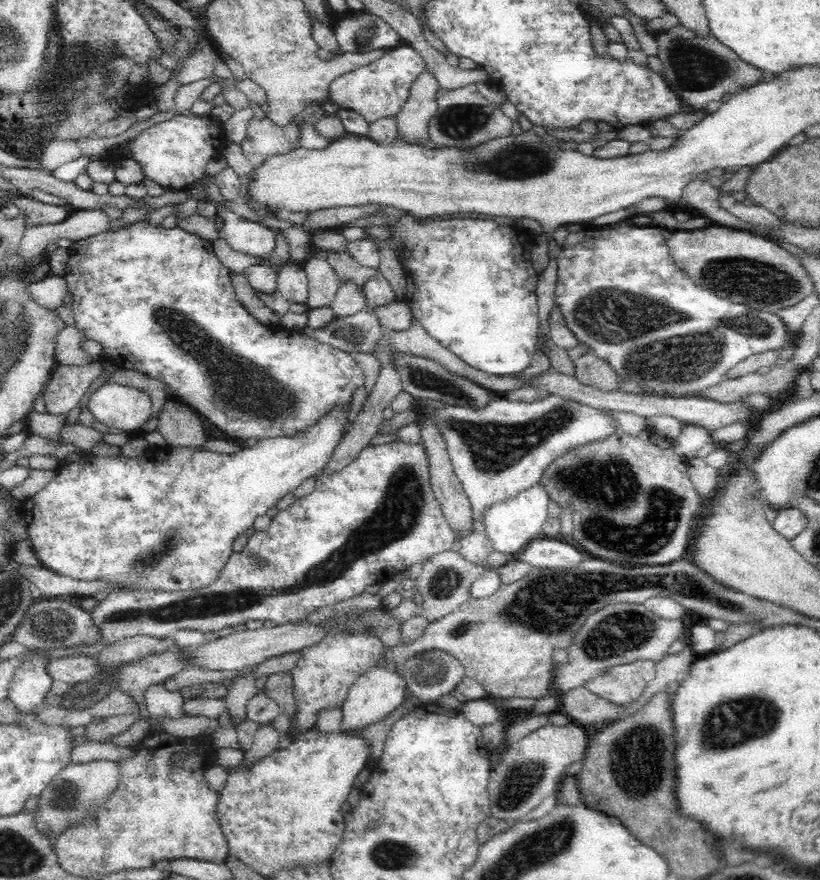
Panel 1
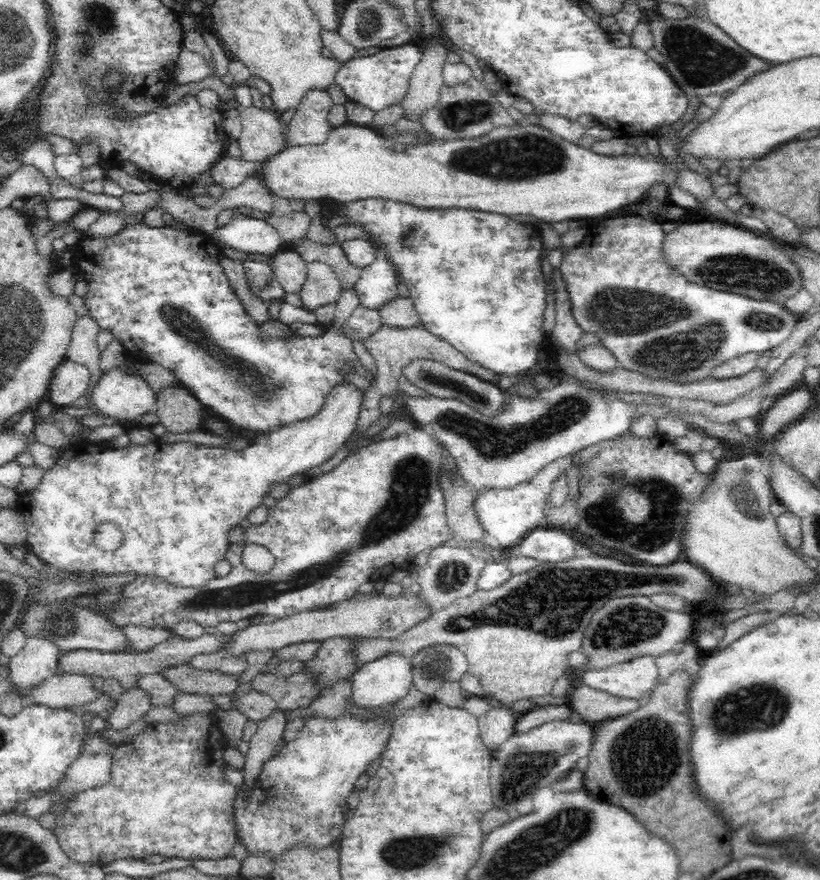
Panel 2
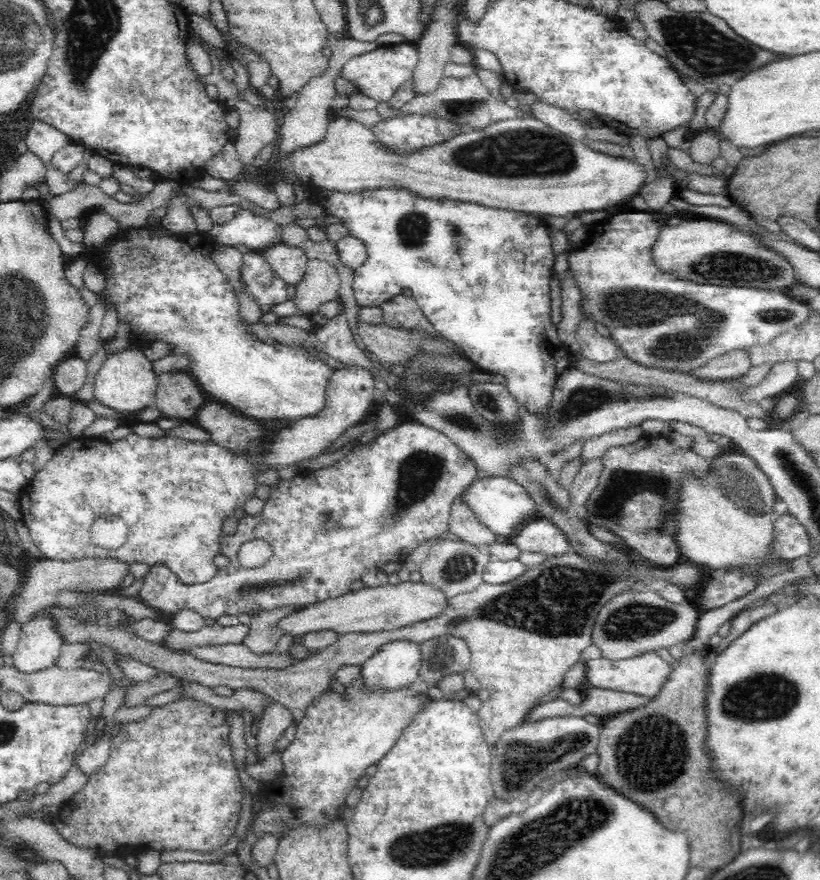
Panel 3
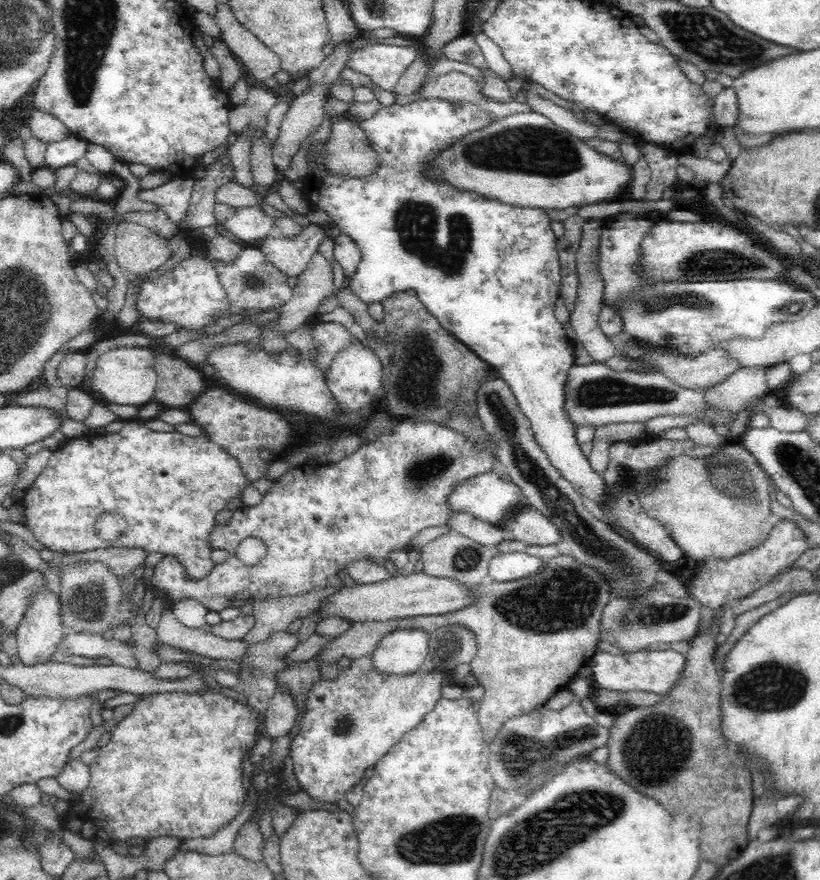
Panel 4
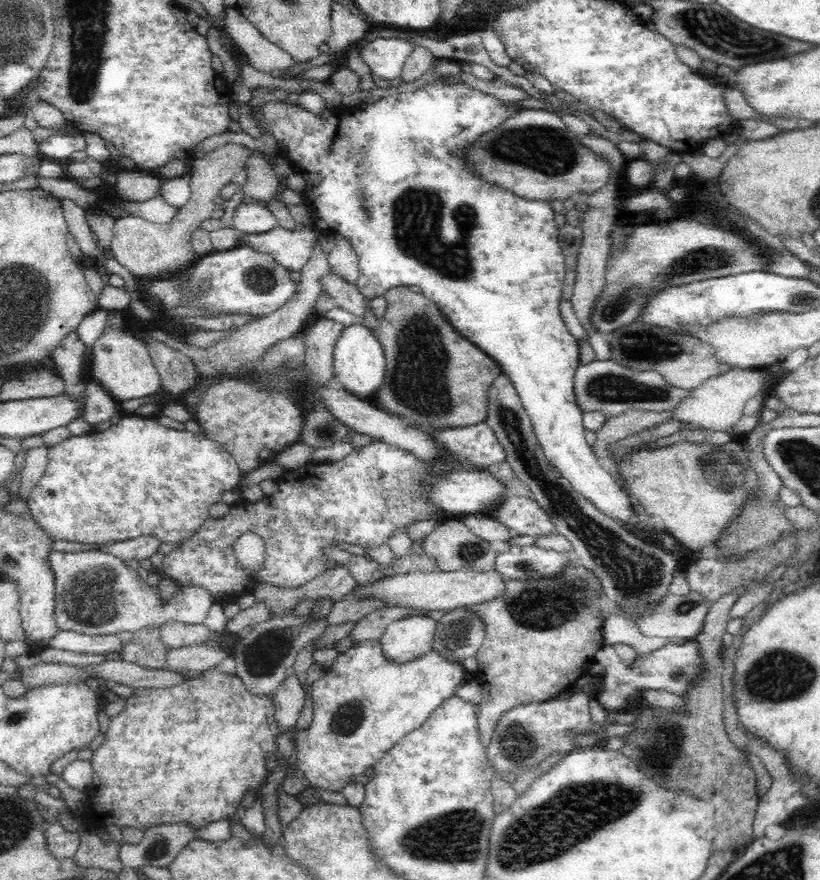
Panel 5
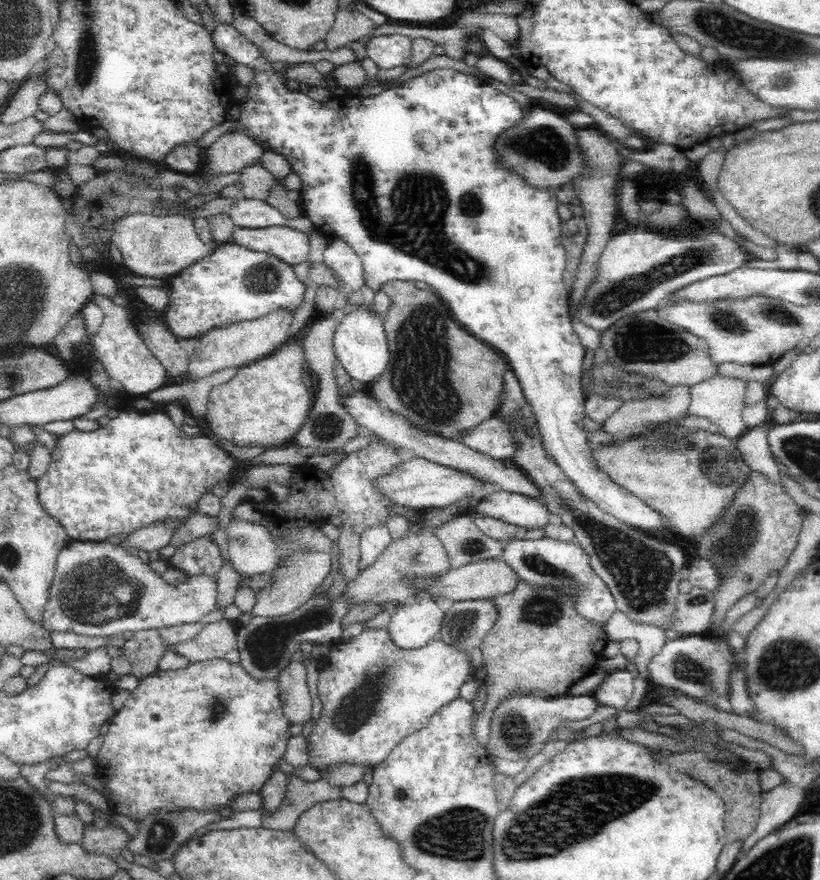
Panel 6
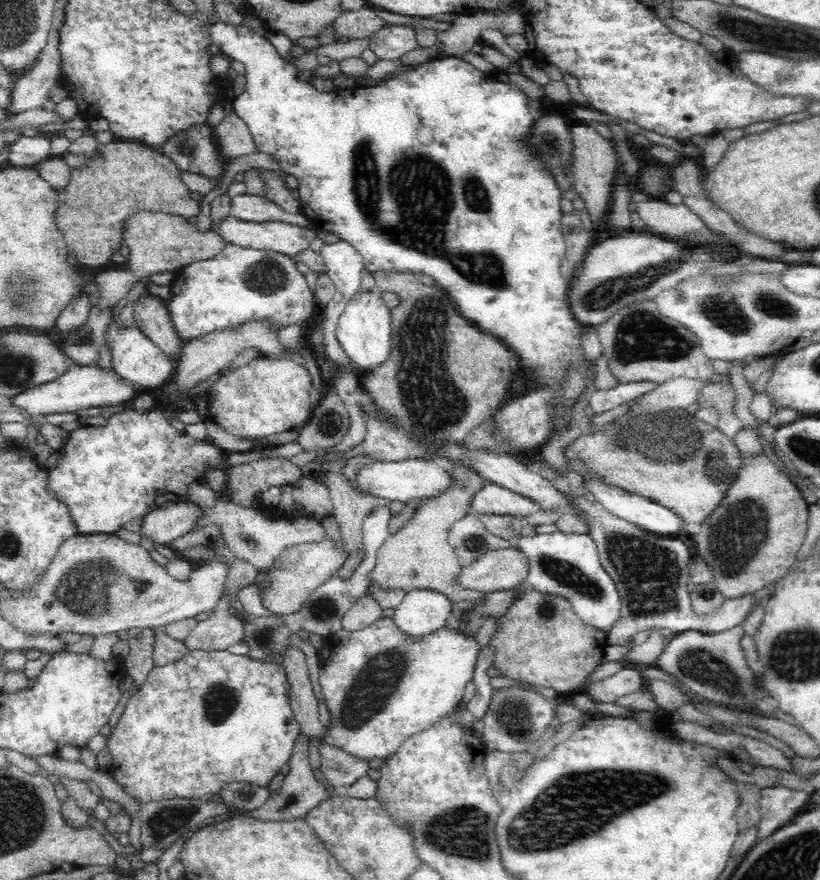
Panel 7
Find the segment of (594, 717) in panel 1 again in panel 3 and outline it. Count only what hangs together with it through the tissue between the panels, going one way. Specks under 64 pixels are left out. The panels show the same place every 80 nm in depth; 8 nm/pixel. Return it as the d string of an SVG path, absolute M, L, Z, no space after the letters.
M590 687L583 694L581 708L583 714L592 714L601 719L608 719L622 711L635 709L651 701L652 698L636 693L620 692Z

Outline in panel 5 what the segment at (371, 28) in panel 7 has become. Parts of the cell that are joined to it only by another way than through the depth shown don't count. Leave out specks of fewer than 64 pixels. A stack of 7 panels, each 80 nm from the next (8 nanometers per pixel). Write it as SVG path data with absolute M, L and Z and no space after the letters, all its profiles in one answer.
M339 1L332 2L331 33L327 38L328 52L320 53L308 62L302 62L298 66L286 68L282 76L289 76L293 79L302 76L305 71L328 63L342 51L347 50L351 45L361 42L364 36L370 31L372 24L366 18L355 15L350 9Z

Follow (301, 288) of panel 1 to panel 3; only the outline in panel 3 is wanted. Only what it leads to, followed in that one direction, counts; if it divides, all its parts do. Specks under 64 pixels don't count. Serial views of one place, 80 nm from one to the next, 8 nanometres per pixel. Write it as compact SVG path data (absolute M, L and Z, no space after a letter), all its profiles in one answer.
M278 242L268 245L262 253L286 283L296 286L302 280L309 261L304 247Z

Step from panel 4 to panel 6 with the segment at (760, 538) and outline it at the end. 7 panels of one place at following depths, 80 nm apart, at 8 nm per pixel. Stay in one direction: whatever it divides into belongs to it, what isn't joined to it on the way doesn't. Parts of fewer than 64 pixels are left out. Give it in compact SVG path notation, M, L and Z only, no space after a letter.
M680 418L652 423L652 428L648 430L647 425L650 424L640 426L630 438L615 437L612 444L592 448L590 457L600 472L608 476L614 484L639 496L649 507L660 511L668 519L673 532L678 532L684 538L701 535L727 507L750 468L743 462L742 454L736 449L734 440L726 438L721 432L711 433L702 428L690 429Z

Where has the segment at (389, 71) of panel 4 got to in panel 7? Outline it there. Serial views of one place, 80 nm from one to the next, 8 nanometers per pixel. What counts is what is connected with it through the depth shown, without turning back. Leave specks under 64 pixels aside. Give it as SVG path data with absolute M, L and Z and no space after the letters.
M386 24L369 36L369 50L380 60L396 60L418 47L417 29L406 24Z

